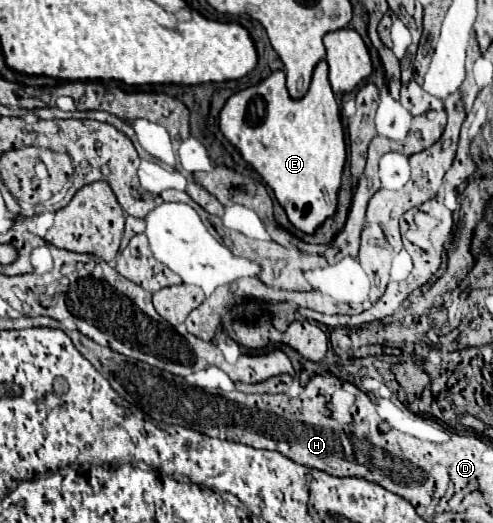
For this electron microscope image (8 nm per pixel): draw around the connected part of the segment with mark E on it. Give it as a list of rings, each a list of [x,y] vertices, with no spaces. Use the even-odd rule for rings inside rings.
[[[325,60],[315,66],[311,86],[299,100],[289,96],[283,70],[233,94],[221,110],[219,128],[273,188],[295,228],[313,234],[327,216],[335,214],[347,150],[339,102],[329,84]]]

